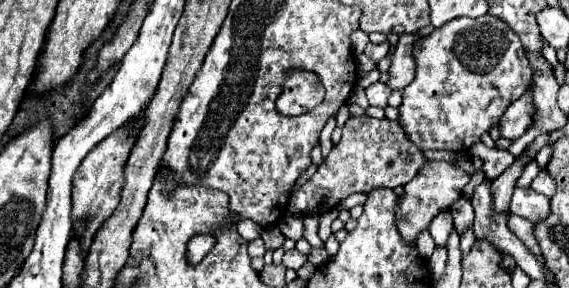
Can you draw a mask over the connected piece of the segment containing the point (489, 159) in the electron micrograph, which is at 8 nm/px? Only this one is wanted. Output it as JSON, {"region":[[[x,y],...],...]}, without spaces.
{"region":[[[483,142],[473,144],[469,148],[469,156],[477,156],[483,160],[483,172],[485,172],[485,180],[495,180],[499,178],[513,162],[515,158],[507,152],[507,150],[497,150],[497,148],[487,148]]]}

